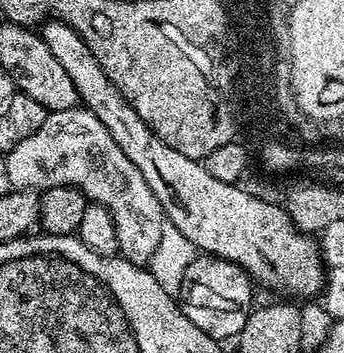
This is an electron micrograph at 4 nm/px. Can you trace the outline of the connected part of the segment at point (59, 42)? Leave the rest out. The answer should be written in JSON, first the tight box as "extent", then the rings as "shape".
{"extent":[41,18,326,298],"shape":[[[52,18],[43,23],[41,27],[41,35],[44,37],[46,46],[50,46],[50,54],[54,54],[54,58],[58,58],[58,63],[62,65],[62,70],[66,70],[66,74],[70,74],[70,82],[74,82],[74,88],[78,90],[80,95],[80,104],[87,108],[89,112],[93,112],[98,118],[98,122],[102,122],[102,126],[106,126],[106,130],[110,134],[110,138],[114,138],[114,142],[118,142],[118,150],[122,150],[122,154],[126,154],[126,158],[130,158],[130,162],[134,162],[134,166],[138,166],[138,174],[142,174],[142,178],[146,178],[146,186],[150,186],[150,190],[154,190],[154,198],[158,198],[158,202],[162,206],[164,215],[169,223],[178,226],[178,230],[182,230],[182,234],[186,234],[186,238],[190,238],[190,242],[201,253],[210,256],[221,256],[224,260],[234,262],[238,267],[243,268],[257,285],[260,284],[264,288],[273,288],[276,292],[281,292],[281,297],[296,298],[292,296],[316,296],[321,295],[326,279],[326,263],[324,261],[319,243],[309,233],[300,231],[296,227],[296,223],[288,217],[287,211],[279,203],[267,204],[264,200],[259,200],[256,196],[251,196],[248,192],[243,192],[243,187],[235,184],[227,184],[226,182],[218,182],[218,178],[211,176],[204,169],[203,163],[199,160],[191,160],[186,158],[186,154],[178,154],[178,150],[170,150],[170,146],[166,146],[166,142],[162,142],[162,138],[158,138],[158,134],[154,134],[154,130],[150,130],[150,126],[146,126],[146,122],[142,122],[142,118],[138,118],[138,114],[134,110],[134,106],[130,106],[130,102],[126,102],[126,98],[122,98],[122,94],[114,86],[114,82],[110,82],[110,78],[106,78],[106,70],[102,70],[102,66],[98,66],[98,58],[94,58],[94,54],[90,54],[90,46],[86,46],[86,42],[82,42],[82,38],[68,24],[61,20]]]}

